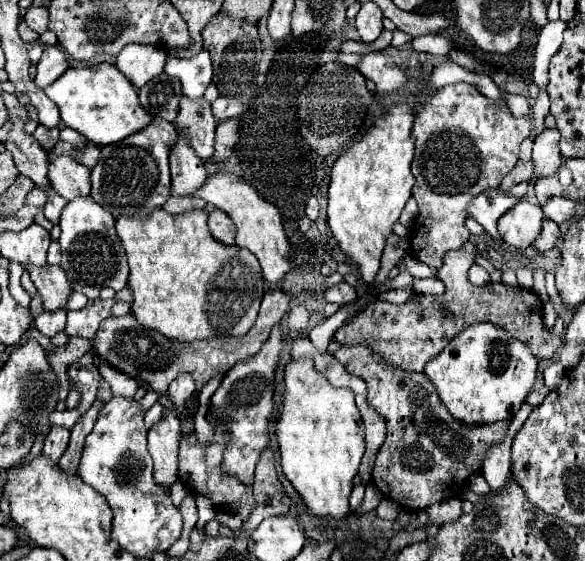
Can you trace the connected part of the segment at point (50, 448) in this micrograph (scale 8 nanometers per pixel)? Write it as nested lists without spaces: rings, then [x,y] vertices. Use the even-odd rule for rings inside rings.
[[[52,425],[50,433],[44,439],[42,453],[48,455],[52,461],[58,461],[62,457],[62,453],[66,451],[66,447],[68,447],[68,439],[70,439],[70,429]]]

